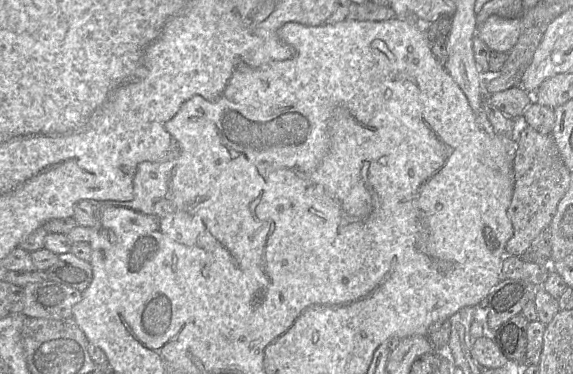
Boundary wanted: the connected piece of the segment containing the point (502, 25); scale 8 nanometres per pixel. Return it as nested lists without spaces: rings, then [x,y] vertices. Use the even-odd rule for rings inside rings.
[[[489,16],[480,26],[478,35],[492,51],[507,53],[515,46],[521,33],[521,19]]]

